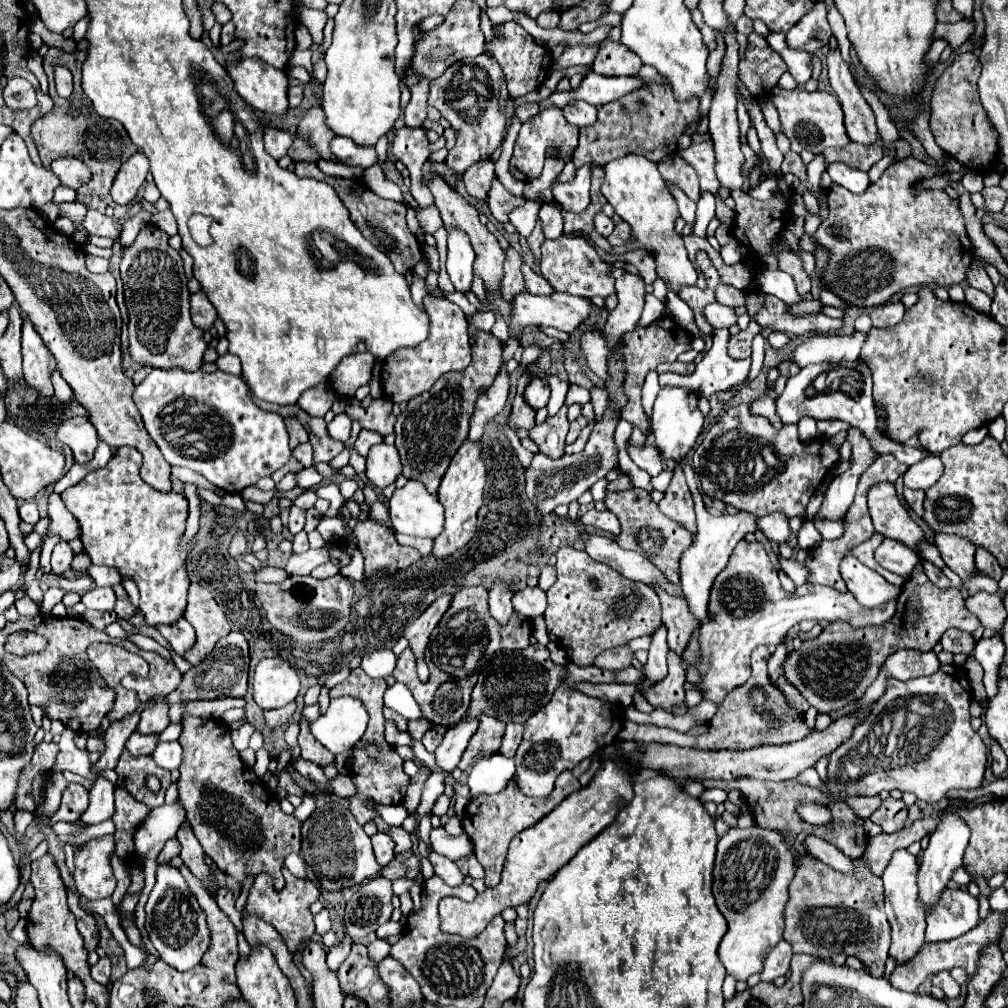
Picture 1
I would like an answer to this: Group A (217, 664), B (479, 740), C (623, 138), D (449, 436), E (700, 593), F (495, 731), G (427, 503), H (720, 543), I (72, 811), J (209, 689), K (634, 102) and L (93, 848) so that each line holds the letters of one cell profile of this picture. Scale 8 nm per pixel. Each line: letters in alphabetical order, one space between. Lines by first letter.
A J
B F
C K
D
E H
G
I
L

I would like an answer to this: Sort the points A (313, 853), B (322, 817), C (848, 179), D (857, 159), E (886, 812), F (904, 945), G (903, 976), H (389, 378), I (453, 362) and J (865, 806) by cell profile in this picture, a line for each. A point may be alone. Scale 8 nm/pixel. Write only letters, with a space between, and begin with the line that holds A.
A B
C
D
E
F
G
H I
J

